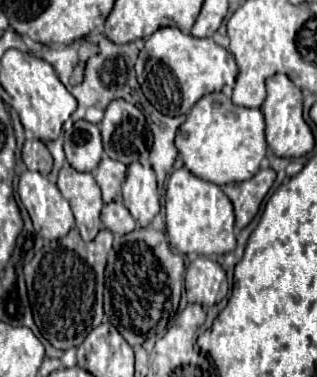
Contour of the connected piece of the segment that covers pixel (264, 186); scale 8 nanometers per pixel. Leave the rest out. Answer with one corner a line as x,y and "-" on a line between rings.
272,168
260,170
254,178
244,180
244,182
234,182
226,184
222,190
230,198
234,206
234,216
236,216
236,228
242,230
258,212
264,196
268,194
270,186
276,180
276,172

